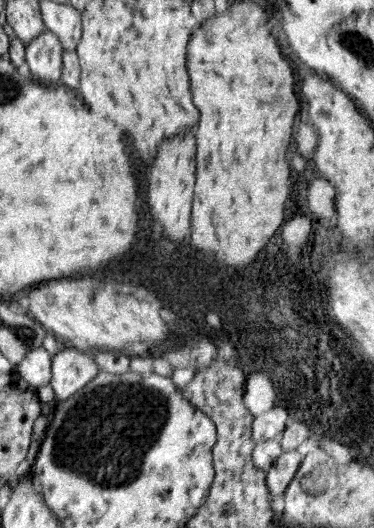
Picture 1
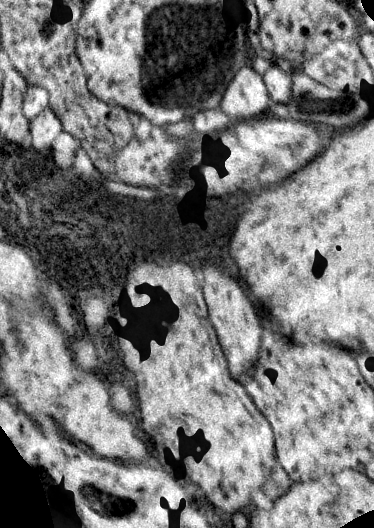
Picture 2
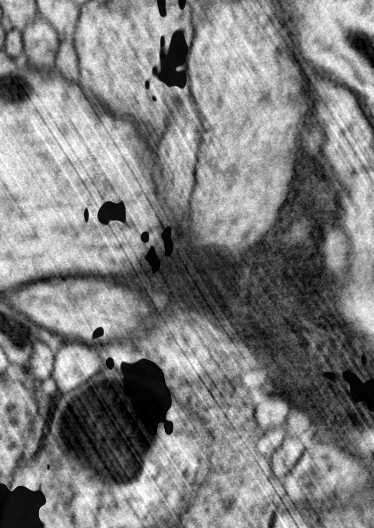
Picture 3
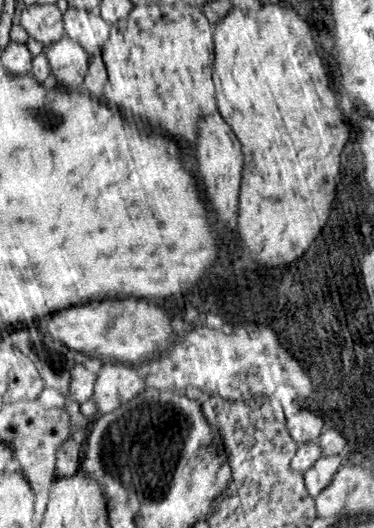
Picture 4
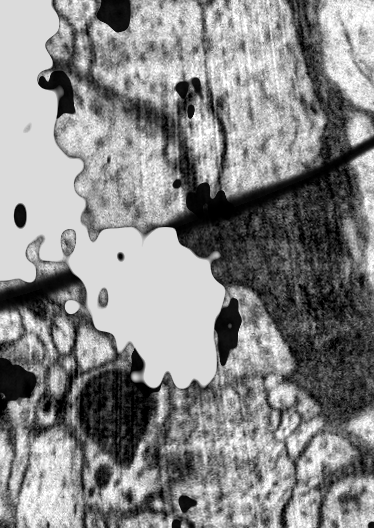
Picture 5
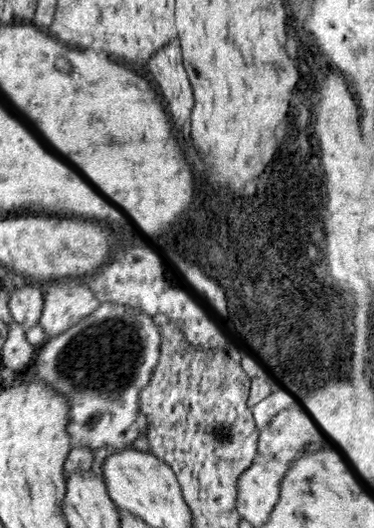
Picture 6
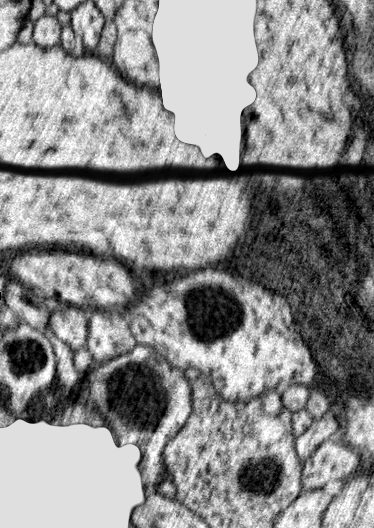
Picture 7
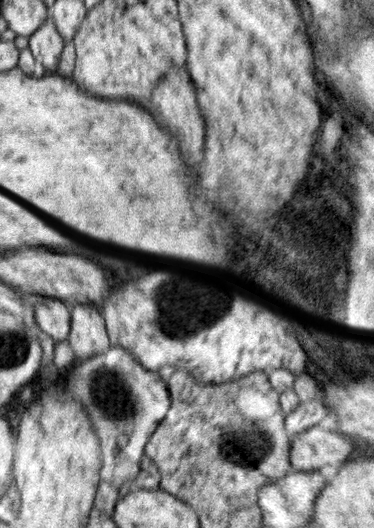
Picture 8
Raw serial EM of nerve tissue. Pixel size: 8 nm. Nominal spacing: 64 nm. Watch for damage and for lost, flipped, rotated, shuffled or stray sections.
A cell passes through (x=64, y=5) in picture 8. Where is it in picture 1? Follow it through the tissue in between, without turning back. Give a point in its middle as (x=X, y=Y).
(x=62, y=20)

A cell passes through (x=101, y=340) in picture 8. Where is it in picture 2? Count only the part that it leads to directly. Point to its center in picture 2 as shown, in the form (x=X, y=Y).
(x=246, y=97)

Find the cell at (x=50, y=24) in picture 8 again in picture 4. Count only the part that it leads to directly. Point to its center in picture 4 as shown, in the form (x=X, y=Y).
(x=69, y=61)

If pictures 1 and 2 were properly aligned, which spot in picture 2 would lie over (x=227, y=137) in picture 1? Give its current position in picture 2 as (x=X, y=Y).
(x=199, y=369)

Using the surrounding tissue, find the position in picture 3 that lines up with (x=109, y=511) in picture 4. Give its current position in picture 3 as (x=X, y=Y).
(x=73, y=486)

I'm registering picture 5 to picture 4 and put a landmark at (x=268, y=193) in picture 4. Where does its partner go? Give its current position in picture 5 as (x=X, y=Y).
(x=246, y=184)

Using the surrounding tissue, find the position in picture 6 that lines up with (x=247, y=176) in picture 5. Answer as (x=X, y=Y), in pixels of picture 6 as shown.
(x=210, y=132)

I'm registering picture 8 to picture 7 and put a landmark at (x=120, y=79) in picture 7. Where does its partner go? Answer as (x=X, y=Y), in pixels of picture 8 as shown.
(x=81, y=96)

